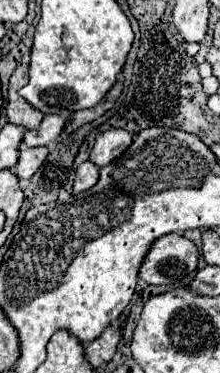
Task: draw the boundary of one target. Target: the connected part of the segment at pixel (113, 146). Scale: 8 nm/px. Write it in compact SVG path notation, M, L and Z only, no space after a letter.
M110 129L96 137L96 143L90 151L90 161L98 167L108 165L116 157L120 157L132 145L132 135L124 129Z

